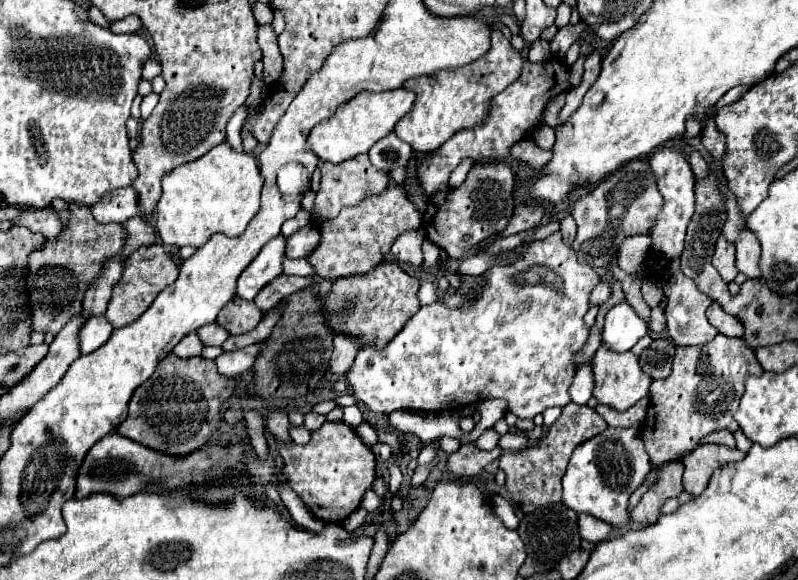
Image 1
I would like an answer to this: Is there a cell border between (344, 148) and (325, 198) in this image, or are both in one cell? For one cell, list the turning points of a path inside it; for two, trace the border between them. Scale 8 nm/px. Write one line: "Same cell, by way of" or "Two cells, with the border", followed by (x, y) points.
Two cells, with the border (323, 162), (338, 164), (342, 161), (353, 159), (358, 155), (368, 154)

